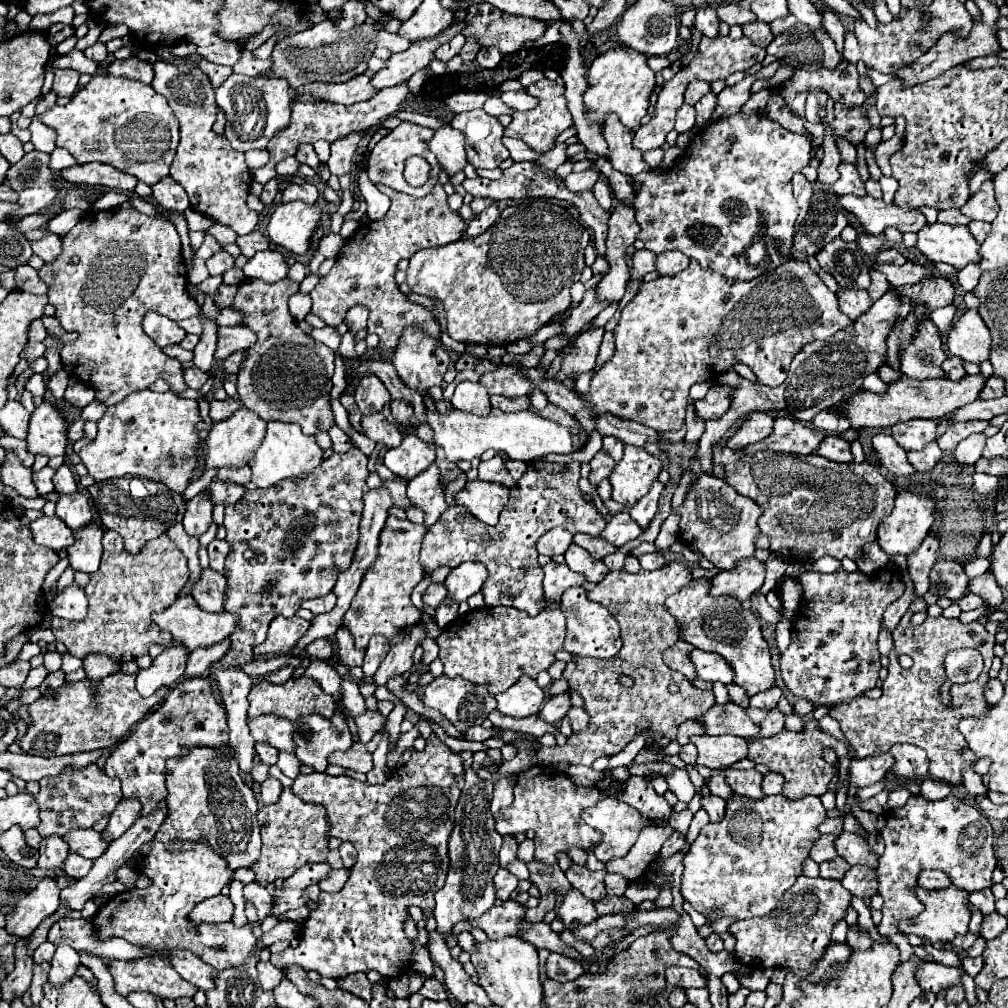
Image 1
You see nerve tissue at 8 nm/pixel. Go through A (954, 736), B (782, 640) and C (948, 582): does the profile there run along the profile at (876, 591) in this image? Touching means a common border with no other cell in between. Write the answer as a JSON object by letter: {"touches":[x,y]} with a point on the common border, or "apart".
{"A":{"touches":[847,700]},"B":{"touches":[790,638]},"C":"apart"}

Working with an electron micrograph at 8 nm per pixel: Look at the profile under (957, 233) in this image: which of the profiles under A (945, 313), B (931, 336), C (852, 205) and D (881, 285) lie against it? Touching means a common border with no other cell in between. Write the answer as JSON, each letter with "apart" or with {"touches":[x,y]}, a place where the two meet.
{"A":"apart","B":"apart","C":{"touches":[921,228]},"D":"apart"}

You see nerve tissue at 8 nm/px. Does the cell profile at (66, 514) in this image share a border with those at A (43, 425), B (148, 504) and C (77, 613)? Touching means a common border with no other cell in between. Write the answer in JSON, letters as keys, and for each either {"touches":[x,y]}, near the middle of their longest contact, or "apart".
{"A":"apart","B":{"touches":[90,498]},"C":"apart"}

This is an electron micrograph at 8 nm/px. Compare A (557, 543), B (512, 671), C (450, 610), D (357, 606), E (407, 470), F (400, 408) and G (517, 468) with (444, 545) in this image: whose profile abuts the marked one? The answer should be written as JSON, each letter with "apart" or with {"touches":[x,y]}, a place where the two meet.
{"A":{"touches":[549,530]},"B":{"touches":[525,610]},"C":"apart","D":{"touches":[420,551]},"E":"apart","F":"apart","G":{"touches":[523,472]}}

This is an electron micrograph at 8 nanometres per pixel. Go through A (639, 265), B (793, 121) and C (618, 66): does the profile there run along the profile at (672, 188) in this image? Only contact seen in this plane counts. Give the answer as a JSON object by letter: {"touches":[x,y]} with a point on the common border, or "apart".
{"A":{"touches":[650,250]},"B":{"touches":[786,128]},"C":"apart"}

